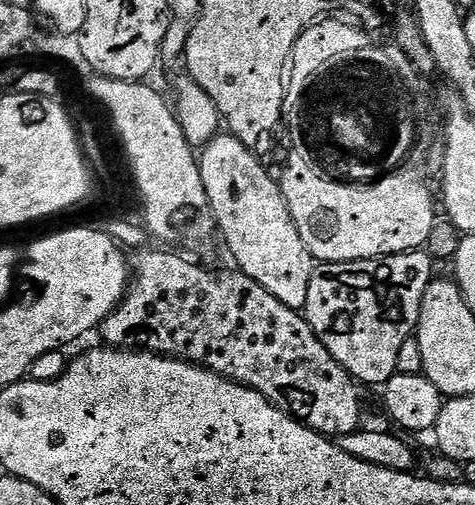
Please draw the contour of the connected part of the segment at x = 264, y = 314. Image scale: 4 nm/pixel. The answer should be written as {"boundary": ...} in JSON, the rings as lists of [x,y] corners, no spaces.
{"boundary":[[[141,250],[134,255],[137,257],[132,257],[132,276],[129,281],[129,290],[121,300],[121,305],[105,319],[105,323],[99,329],[99,336],[105,339],[102,341],[108,347],[155,352],[159,356],[171,356],[174,360],[186,360],[189,364],[197,365],[198,368],[208,368],[209,371],[219,374],[223,378],[233,380],[237,384],[242,384],[244,388],[250,388],[259,394],[263,394],[263,398],[270,400],[276,408],[283,410],[289,416],[295,417],[300,424],[306,424],[308,428],[315,430],[321,436],[328,436],[330,438],[346,436],[347,434],[358,431],[362,427],[360,392],[362,389],[359,387],[358,381],[353,379],[352,374],[342,364],[335,362],[335,358],[331,358],[327,346],[323,346],[323,342],[319,342],[315,330],[311,330],[311,326],[306,322],[304,315],[298,309],[283,306],[283,302],[279,302],[279,298],[275,298],[275,294],[263,290],[263,286],[259,286],[259,282],[255,282],[248,274],[240,270],[232,270],[233,272],[208,272],[207,269],[200,268],[199,265],[192,264],[191,261],[184,260],[181,256],[176,256],[173,253],[176,251],[151,251]]]}

